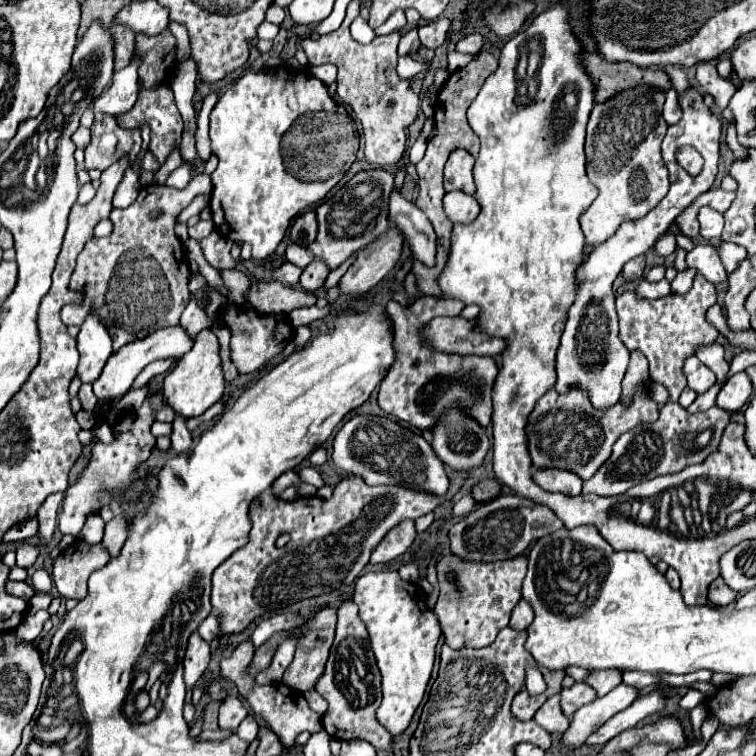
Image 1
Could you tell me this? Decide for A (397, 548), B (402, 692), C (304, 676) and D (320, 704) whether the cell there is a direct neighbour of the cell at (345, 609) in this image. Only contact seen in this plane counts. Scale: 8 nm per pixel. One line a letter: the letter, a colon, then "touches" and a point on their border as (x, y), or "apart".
A: apart
B: touches (377, 666)
C: touches (330, 650)
D: touches (323, 698)

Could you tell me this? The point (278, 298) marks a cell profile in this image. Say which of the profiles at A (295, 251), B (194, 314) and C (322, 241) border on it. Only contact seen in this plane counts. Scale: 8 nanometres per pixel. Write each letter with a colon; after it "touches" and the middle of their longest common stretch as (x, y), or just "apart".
A: apart
B: apart
C: apart

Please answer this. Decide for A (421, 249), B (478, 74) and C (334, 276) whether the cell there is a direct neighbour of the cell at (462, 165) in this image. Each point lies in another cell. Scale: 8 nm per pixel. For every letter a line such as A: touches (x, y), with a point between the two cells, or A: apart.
A: apart
B: touches (447, 159)
C: apart

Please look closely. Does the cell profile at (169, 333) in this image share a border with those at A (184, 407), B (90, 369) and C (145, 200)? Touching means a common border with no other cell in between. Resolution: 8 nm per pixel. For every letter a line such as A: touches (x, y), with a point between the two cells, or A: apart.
A: touches (188, 350)
B: touches (103, 368)
C: touches (146, 334)

